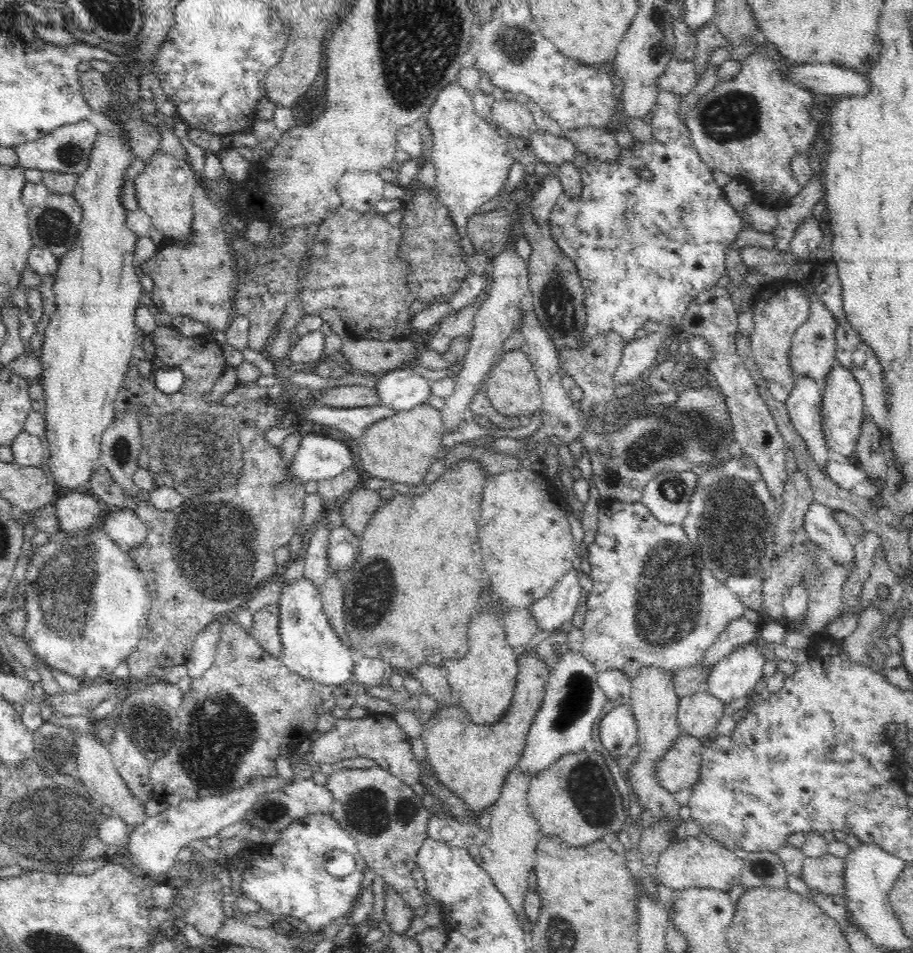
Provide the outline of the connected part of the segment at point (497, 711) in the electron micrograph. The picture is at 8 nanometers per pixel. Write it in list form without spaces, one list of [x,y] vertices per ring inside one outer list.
[[[482,612],[470,622],[469,650],[460,659],[440,662],[452,689],[452,698],[463,706],[475,724],[496,724],[512,704],[518,676],[518,654],[508,645],[502,618]]]

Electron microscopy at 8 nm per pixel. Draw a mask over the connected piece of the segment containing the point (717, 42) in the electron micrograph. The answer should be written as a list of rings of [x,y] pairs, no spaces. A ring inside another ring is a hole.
[[[712,20],[695,30],[695,37],[697,43],[692,63],[696,67],[697,76],[701,76],[707,68],[708,58],[711,56],[712,51],[718,46],[730,48],[730,41],[716,27],[716,23],[712,23]]]

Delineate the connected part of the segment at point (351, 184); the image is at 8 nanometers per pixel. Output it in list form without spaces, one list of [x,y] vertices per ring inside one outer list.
[[[344,174],[338,182],[338,192],[347,209],[366,212],[384,196],[386,182],[378,174]]]

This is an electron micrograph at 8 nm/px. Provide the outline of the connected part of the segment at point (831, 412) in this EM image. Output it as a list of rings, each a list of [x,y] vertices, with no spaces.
[[[834,364],[824,380],[822,398],[822,429],[824,438],[831,452],[838,452],[846,457],[854,456],[861,433],[862,423],[866,418],[863,408],[862,388],[847,368]]]

